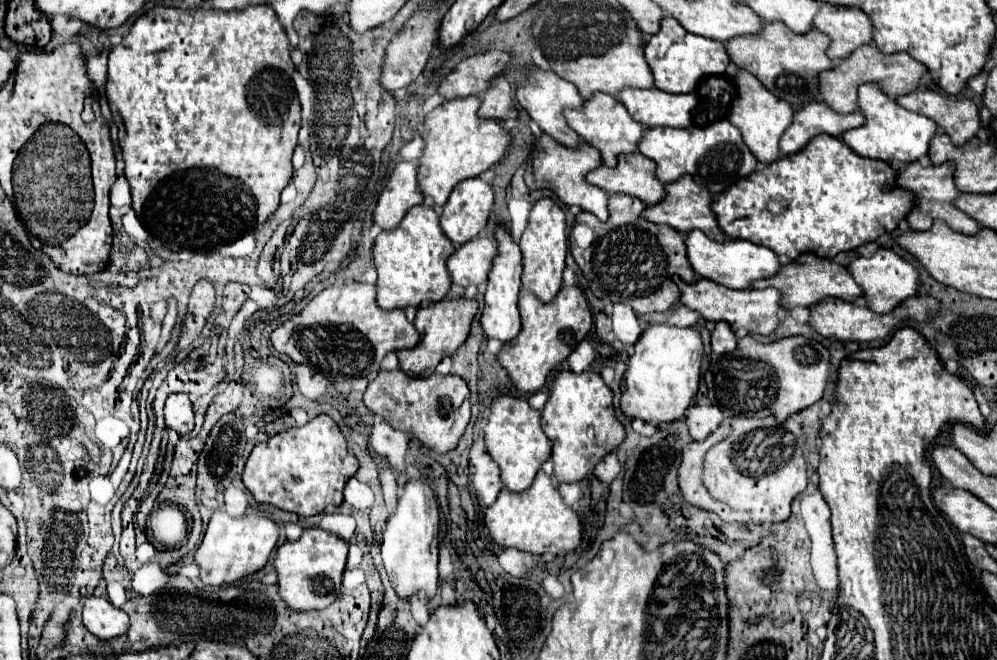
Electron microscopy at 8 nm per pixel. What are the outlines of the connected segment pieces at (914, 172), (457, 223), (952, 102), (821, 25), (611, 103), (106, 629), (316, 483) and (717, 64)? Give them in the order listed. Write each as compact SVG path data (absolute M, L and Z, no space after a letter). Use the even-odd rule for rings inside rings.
M913 162L913 164L907 164L907 168L899 170L899 178L897 178L897 184L901 188L907 188L911 190L913 194L917 194L917 206L909 212L907 216L907 222L911 226L911 230L929 230L933 226L933 222L939 218L943 220L951 230L955 232L961 232L965 236L975 236L981 232L981 224L977 220L973 220L971 216L967 216L965 212L961 212L953 202L959 198L959 190L955 186L955 178L953 178L953 164L941 164L941 166L927 166L923 168L919 162Z
M481 178L459 182L441 212L441 228L455 244L473 240L489 220L493 208L493 190Z
M917 90L897 100L907 110L933 118L953 140L953 144L965 144L981 128L979 112L973 100L957 98L933 90Z
M821 4L813 26L831 38L827 52L833 62L843 60L855 48L873 42L873 24L869 16L857 8Z
M593 94L593 98L587 100L581 110L565 110L563 114L565 114L569 126L587 144L597 148L601 152L603 164L611 166L611 168L617 166L617 160L619 160L621 154L635 154L641 136L647 132L645 126L637 124L637 120L633 120L633 116L629 116L625 106L617 98L613 98L609 94Z
M91 596L83 608L83 624L97 638L111 640L127 632L129 616L123 610L115 608L107 598Z
M321 414L301 428L279 432L267 442L257 444L241 478L257 502L273 504L301 516L313 516L327 506L339 506L343 502L343 486L357 468L359 462L349 450L339 426L331 416Z
M663 18L659 34L647 38L645 58L655 76L655 86L671 94L693 92L703 78L723 74L731 64L725 44L687 32L675 18Z

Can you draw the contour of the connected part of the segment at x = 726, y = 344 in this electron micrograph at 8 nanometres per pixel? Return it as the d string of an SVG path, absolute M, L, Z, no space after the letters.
M719 322L711 334L711 348L715 354L729 354L733 348L737 348L737 336L729 328L729 324Z

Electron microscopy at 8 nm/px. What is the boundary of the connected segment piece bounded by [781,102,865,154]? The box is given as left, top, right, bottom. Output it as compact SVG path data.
M811 102L795 114L793 124L781 136L781 152L783 154L799 152L801 148L805 148L809 140L813 140L819 134L831 134L839 138L843 132L859 128L863 122L865 116L861 116L859 112L839 114L825 102Z

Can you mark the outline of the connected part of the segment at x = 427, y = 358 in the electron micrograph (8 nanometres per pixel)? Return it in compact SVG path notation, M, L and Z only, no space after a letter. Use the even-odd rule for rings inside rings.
M445 298L445 300L439 300L439 302L429 302L427 306L421 306L419 312L417 312L417 318L415 318L415 328L417 332L421 334L421 340L415 348L411 350L399 350L397 356L399 356L399 368L405 372L405 374L411 374L411 376L431 376L437 368L437 364L445 358L445 356L451 356L469 336L469 326L473 322L473 316L477 314L477 300L475 298Z

